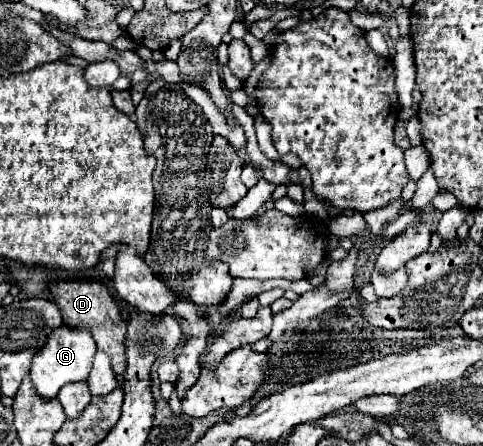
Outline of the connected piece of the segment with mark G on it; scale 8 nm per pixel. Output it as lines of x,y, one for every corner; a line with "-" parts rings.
58,326
46,340
46,344
38,350
38,354
34,356
32,368
30,368
30,378
38,390
38,394
42,394
42,398
50,400
56,398
58,390
68,384
68,382
78,382
78,380
86,380
90,370
92,370
92,360
96,354
96,342
92,338
90,332
86,330
74,330
70,326

